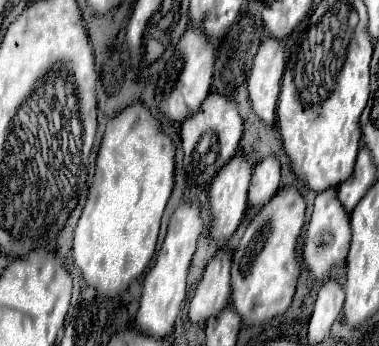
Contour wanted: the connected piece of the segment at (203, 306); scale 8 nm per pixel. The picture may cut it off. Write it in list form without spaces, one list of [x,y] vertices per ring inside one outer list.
[[[224,248],[218,250],[214,258],[206,264],[204,276],[196,288],[194,298],[190,300],[188,316],[194,324],[204,324],[210,316],[216,316],[222,308],[228,306],[230,266],[232,266],[232,252]]]

